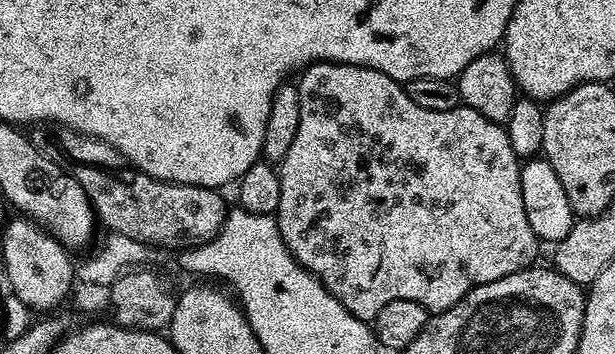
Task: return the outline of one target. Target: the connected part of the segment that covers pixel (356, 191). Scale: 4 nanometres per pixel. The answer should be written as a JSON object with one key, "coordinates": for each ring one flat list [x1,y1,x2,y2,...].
{"coordinates":[[315,61,300,70,300,77,301,81,296,82,299,91,299,127,295,131,295,139,291,142,287,155,279,162,281,178,279,179,279,207,275,214,275,220,277,220,275,233,276,236,283,239,283,243,291,251,293,258,307,272,314,273,321,280,326,291,331,295,335,295,335,299,339,299,339,303,343,303,343,307,347,307,347,311,351,311,351,315,355,315,360,321,371,323,377,318,379,311,383,311,383,307,387,307,387,303,391,303,391,299,411,299,411,303,419,303,423,308,429,310,430,314,442,313,444,309,449,309,455,303,462,301,475,287,479,287,483,283,491,283,495,279,503,279,507,275,515,275,519,271,530,268,536,262,533,260,537,257,539,242,535,231,531,231,531,223,527,223,527,211,523,207,523,191,521,190,522,162,517,158,515,151,511,147,511,139,507,135,504,124,487,119,483,115,479,115,479,111,475,111,463,104,458,104,457,109,428,109,427,106,412,101,405,94,406,86,402,82,391,79,387,75,383,75,383,71,371,67,343,65,340,61]]}

